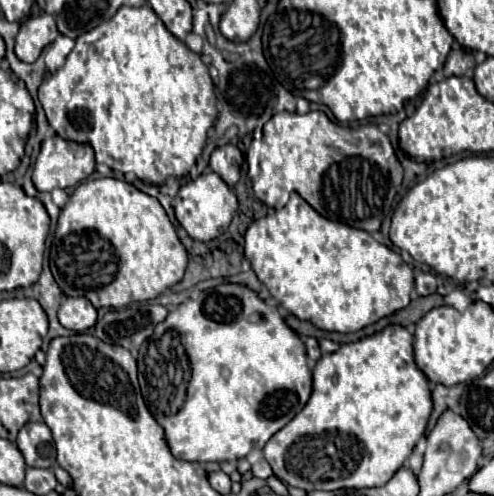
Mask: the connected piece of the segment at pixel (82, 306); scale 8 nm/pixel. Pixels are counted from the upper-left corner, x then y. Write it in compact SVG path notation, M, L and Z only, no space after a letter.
M65 298L59 310L59 322L73 332L85 332L95 326L97 310L87 298Z

